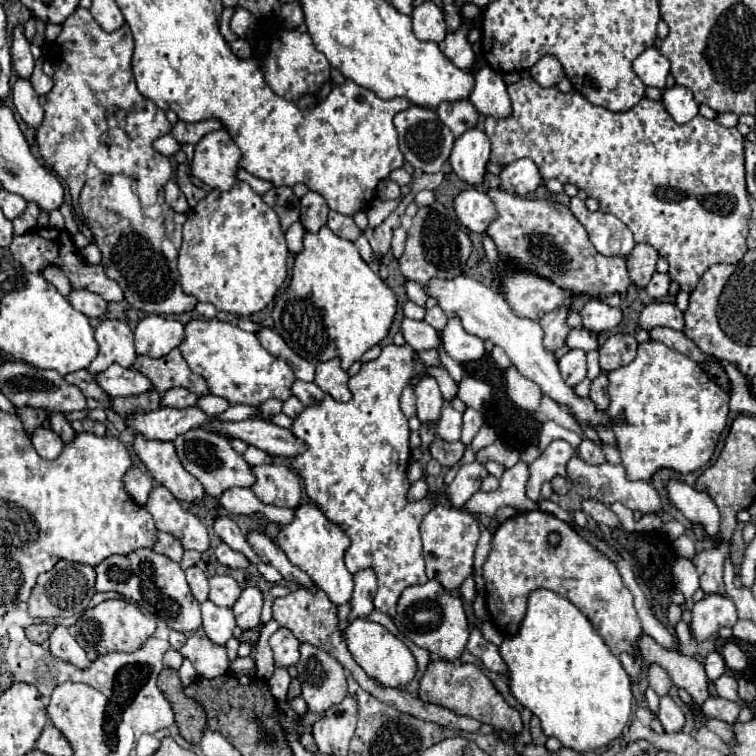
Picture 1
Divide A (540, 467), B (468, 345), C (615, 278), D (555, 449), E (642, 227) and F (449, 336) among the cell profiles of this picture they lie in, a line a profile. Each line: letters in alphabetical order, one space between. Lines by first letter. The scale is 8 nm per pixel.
A D
B F
C
E

